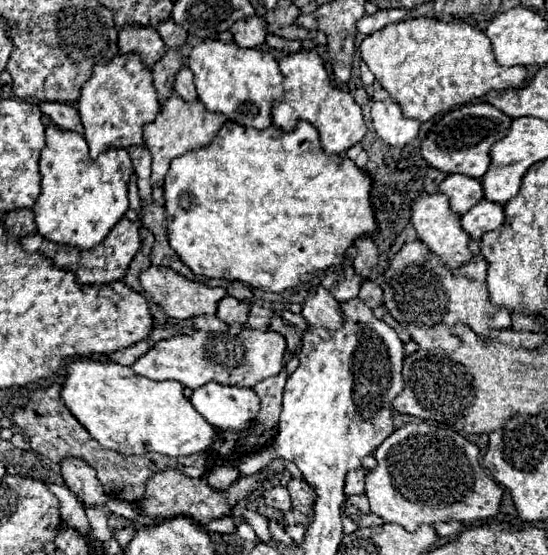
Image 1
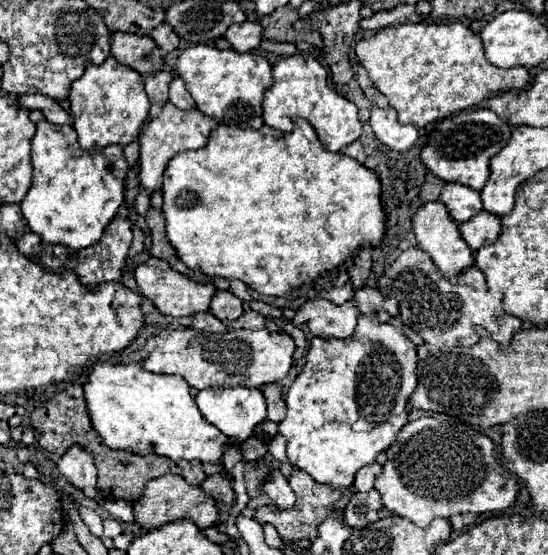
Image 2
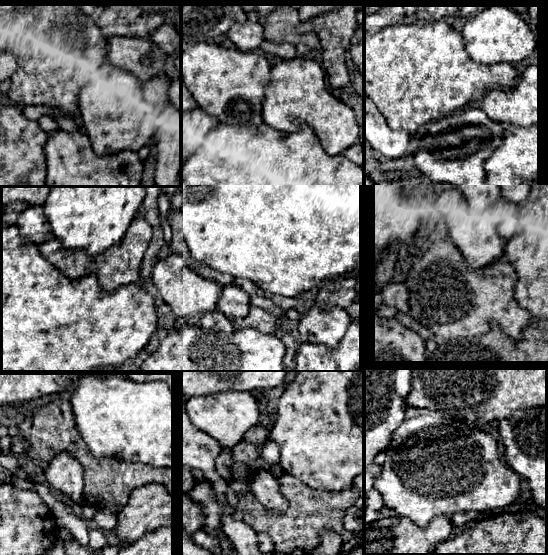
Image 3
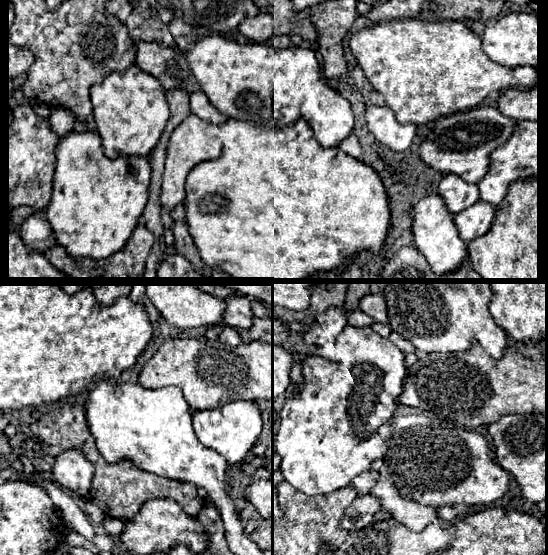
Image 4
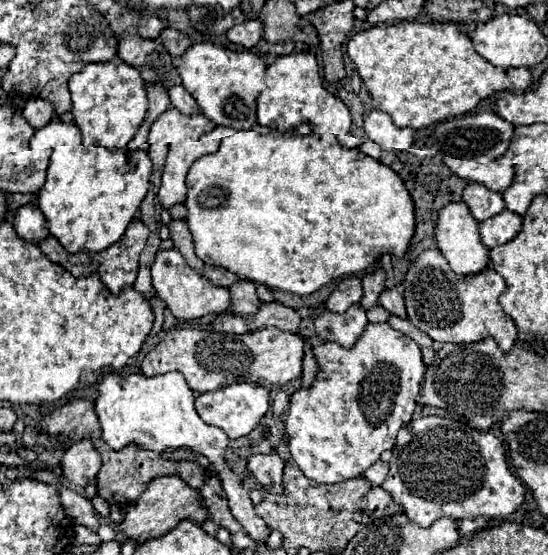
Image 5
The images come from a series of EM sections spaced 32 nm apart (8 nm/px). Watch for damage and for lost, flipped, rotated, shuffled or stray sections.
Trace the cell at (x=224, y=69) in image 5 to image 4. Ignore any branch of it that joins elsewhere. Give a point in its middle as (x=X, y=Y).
(x=239, y=79)

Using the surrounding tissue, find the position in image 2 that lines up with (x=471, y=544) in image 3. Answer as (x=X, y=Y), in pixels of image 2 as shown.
(x=472, y=546)

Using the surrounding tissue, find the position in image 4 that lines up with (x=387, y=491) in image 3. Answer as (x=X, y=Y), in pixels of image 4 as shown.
(x=380, y=498)

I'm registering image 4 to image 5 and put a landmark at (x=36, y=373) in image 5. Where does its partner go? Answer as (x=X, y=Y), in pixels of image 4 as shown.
(x=26, y=382)

